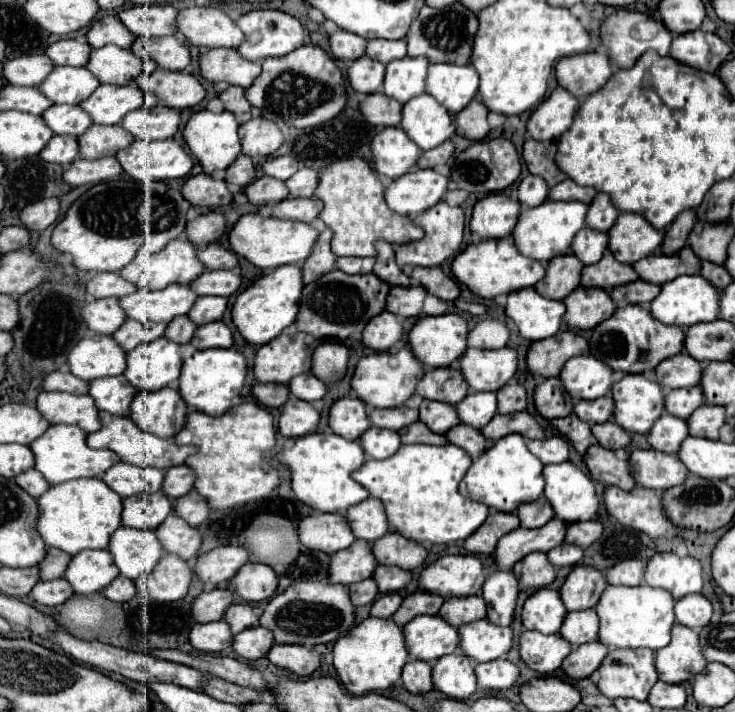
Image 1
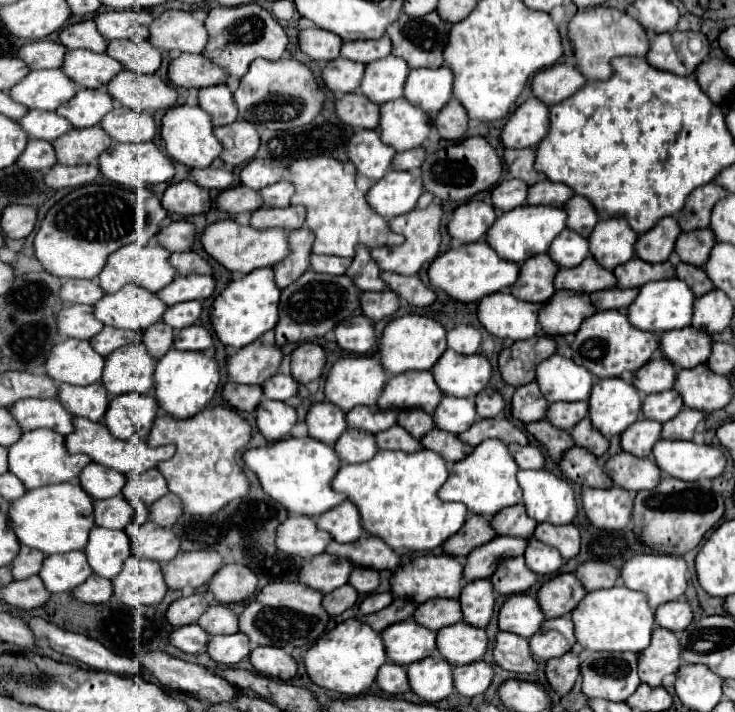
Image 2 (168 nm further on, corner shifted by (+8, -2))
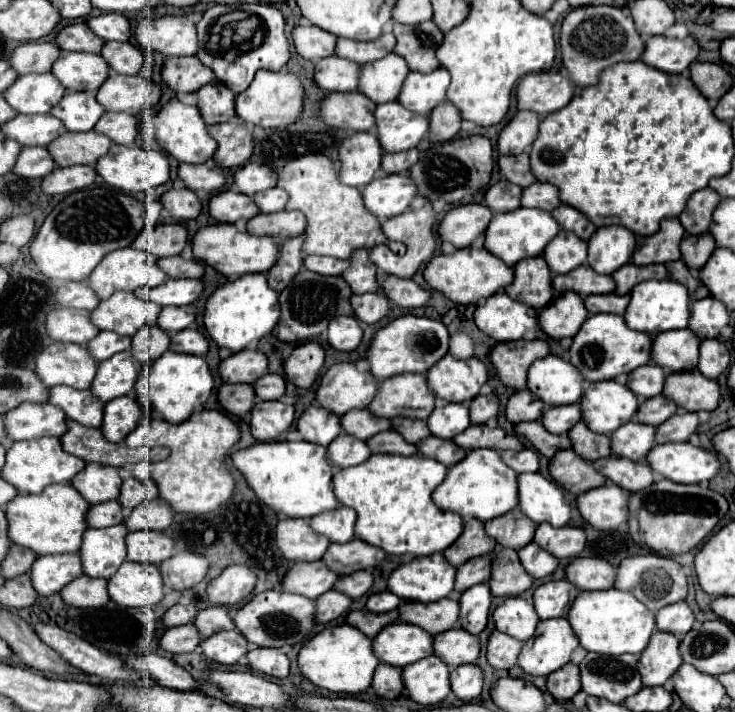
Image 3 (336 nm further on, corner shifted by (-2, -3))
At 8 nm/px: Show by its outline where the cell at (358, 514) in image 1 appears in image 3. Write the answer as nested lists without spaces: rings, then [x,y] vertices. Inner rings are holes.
[[[343,505],[311,519],[311,527],[315,529],[315,533],[323,533],[333,543],[347,543],[355,539],[355,523],[357,523],[355,509]]]

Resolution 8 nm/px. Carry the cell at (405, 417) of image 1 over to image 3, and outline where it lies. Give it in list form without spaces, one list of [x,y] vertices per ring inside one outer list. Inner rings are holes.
[[[355,409],[355,411],[349,411],[341,417],[343,421],[343,429],[345,433],[357,437],[357,439],[363,439],[367,441],[369,437],[381,433],[381,431],[387,431],[391,429],[391,419],[385,419],[385,417],[375,417],[369,409]]]

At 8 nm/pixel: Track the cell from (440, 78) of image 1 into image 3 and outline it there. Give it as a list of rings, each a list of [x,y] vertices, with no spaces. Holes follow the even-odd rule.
[[[439,67],[433,73],[415,73],[411,71],[399,93],[399,103],[415,113],[429,115],[435,105],[445,103],[451,75],[447,69]]]

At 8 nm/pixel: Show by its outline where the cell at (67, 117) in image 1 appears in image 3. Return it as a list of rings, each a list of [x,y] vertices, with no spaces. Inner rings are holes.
[[[17,115],[15,119],[7,121],[1,127],[1,131],[25,147],[29,145],[47,147],[65,129],[63,123],[55,121],[55,117],[51,115]]]

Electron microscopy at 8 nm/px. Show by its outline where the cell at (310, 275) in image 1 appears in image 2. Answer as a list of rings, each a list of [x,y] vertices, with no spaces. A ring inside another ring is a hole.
[[[309,228],[293,230],[293,232],[289,232],[289,240],[287,242],[289,242],[289,256],[273,266],[275,280],[277,280],[279,288],[289,286],[305,270],[309,270],[313,232],[309,232]]]

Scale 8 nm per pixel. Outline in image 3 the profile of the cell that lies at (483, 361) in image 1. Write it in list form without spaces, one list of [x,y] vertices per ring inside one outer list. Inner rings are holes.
[[[447,355],[435,369],[429,369],[427,383],[439,399],[453,403],[473,401],[487,383],[487,365],[477,357],[461,361]]]

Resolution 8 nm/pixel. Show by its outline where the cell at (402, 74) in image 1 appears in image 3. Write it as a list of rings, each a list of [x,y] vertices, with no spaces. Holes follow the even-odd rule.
[[[391,53],[361,67],[359,91],[377,105],[395,101],[401,93],[407,73],[407,61],[403,61],[403,57],[399,57],[397,53]]]

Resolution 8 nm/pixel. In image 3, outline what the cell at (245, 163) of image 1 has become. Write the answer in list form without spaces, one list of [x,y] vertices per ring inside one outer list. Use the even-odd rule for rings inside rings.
[[[213,159],[205,161],[201,165],[181,163],[179,165],[179,177],[193,191],[219,191],[219,189],[223,189],[223,185],[227,181],[221,167]]]

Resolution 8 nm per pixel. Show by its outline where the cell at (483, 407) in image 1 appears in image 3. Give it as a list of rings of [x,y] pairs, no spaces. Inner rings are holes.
[[[447,403],[435,409],[427,419],[431,435],[441,439],[453,439],[471,425],[467,403]]]

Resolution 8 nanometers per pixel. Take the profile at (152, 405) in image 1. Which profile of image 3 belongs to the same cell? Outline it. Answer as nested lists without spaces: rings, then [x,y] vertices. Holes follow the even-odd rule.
[[[133,395],[119,397],[105,405],[101,431],[109,441],[121,443],[139,425],[141,417],[145,415],[149,415],[149,411],[139,403],[137,397]]]

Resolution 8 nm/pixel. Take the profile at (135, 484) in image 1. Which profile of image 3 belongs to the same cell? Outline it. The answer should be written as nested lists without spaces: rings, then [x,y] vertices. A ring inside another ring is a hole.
[[[87,463],[87,467],[71,479],[71,485],[89,503],[103,503],[119,497],[119,485],[123,483],[119,469],[101,463]]]

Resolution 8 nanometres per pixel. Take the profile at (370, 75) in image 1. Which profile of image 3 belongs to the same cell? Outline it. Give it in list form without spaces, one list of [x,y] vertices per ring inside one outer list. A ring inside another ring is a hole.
[[[325,57],[315,63],[315,83],[327,93],[357,91],[361,67],[343,57]]]

